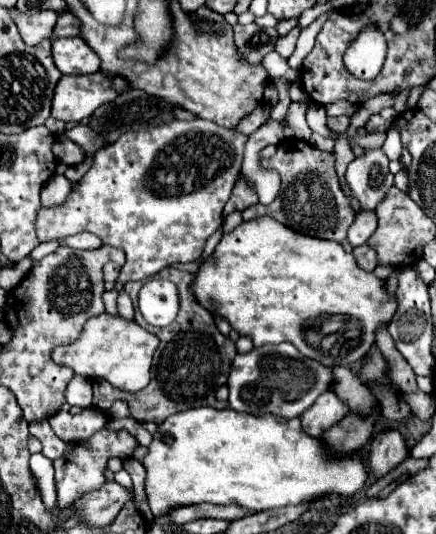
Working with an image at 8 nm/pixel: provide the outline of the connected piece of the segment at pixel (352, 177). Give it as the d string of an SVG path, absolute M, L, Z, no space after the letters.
M364 149L364 155L356 157L346 171L346 181L354 193L354 197L360 201L360 207L364 211L372 211L386 195L386 191L394 185L394 175L388 169L388 157L382 149Z

